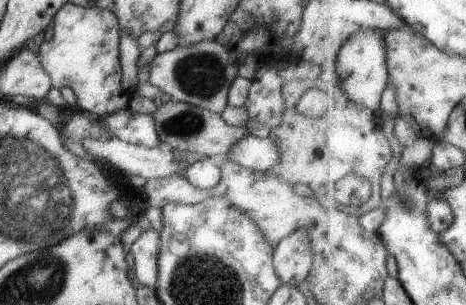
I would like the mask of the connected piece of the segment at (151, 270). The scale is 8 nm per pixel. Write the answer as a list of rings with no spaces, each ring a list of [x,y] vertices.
[[[150,228],[140,234],[130,245],[130,263],[134,275],[142,285],[156,288],[158,281],[158,255],[160,255],[161,233]]]

